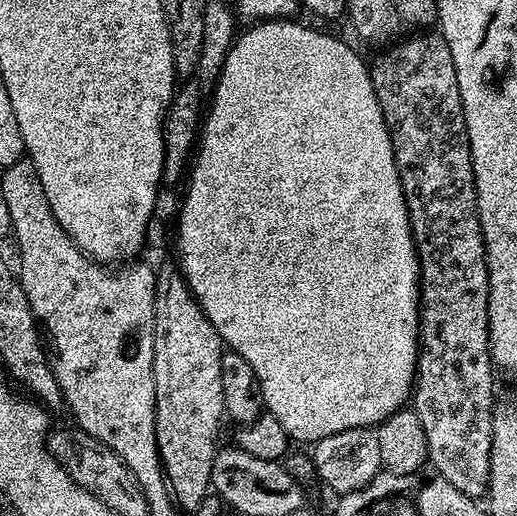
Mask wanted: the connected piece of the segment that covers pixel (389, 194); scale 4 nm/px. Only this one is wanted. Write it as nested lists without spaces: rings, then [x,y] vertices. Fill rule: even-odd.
[[[271,18],[265,22],[255,22],[247,25],[246,31],[239,33],[233,44],[230,45],[228,56],[224,60],[224,68],[220,72],[218,82],[214,86],[213,94],[208,98],[208,109],[204,114],[204,121],[200,126],[200,137],[196,143],[196,153],[192,158],[192,165],[188,170],[190,183],[186,186],[186,194],[181,195],[180,205],[178,207],[178,217],[176,219],[176,246],[178,242],[178,258],[176,265],[182,272],[183,278],[186,279],[188,288],[194,293],[194,299],[197,300],[204,316],[216,328],[216,332],[222,338],[223,343],[233,353],[244,356],[248,360],[252,372],[256,372],[258,387],[262,393],[262,405],[276,420],[280,420],[280,428],[295,443],[307,442],[313,444],[324,440],[333,434],[339,434],[352,428],[374,428],[392,412],[403,409],[411,401],[412,391],[414,388],[414,370],[418,366],[418,253],[414,247],[414,237],[410,231],[410,217],[408,208],[404,200],[404,192],[400,184],[400,176],[396,168],[394,159],[394,149],[390,133],[386,127],[384,116],[380,112],[380,104],[376,100],[374,85],[370,79],[370,68],[367,59],[362,59],[352,47],[346,42],[341,42],[338,38],[333,38],[330,34],[325,34],[322,30],[313,30],[310,26],[301,26],[294,20],[283,20],[281,18]]]

